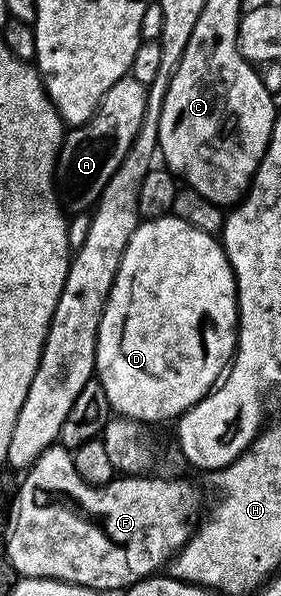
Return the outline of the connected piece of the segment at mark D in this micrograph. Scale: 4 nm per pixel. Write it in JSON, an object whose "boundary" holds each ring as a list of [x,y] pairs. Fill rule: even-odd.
{"boundary":[[[173,214],[157,216],[155,220],[142,220],[138,228],[128,238],[128,246],[124,250],[124,258],[120,258],[120,270],[116,270],[116,278],[112,282],[112,290],[108,294],[108,302],[104,306],[104,314],[100,318],[98,337],[96,338],[96,362],[94,370],[100,386],[104,386],[104,394],[108,398],[111,409],[119,416],[127,416],[143,425],[158,424],[161,420],[177,421],[189,408],[196,406],[221,381],[234,359],[234,349],[238,346],[238,287],[232,266],[222,249],[219,237],[213,232],[205,232]]]}

